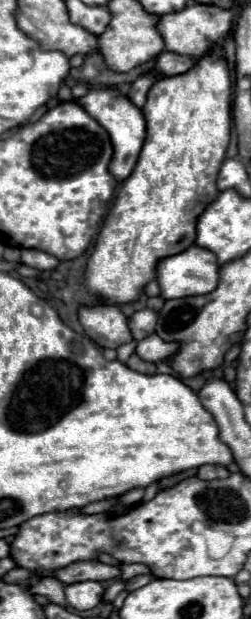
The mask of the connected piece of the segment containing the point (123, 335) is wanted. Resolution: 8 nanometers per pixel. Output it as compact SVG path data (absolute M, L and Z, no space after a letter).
M117 305L81 307L79 319L85 333L103 349L117 349L133 341L127 317Z

